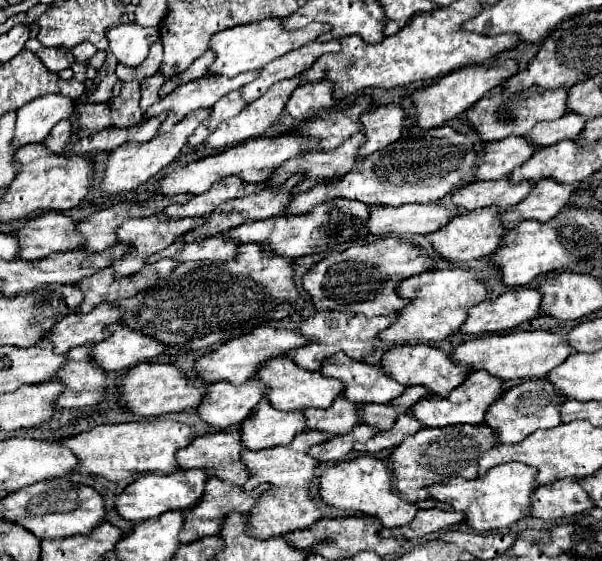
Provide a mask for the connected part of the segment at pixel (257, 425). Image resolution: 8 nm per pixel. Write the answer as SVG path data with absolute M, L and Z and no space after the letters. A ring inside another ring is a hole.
M267 399L253 409L241 425L241 439L247 449L265 449L287 445L293 437L305 431L305 417L301 411L279 411Z

